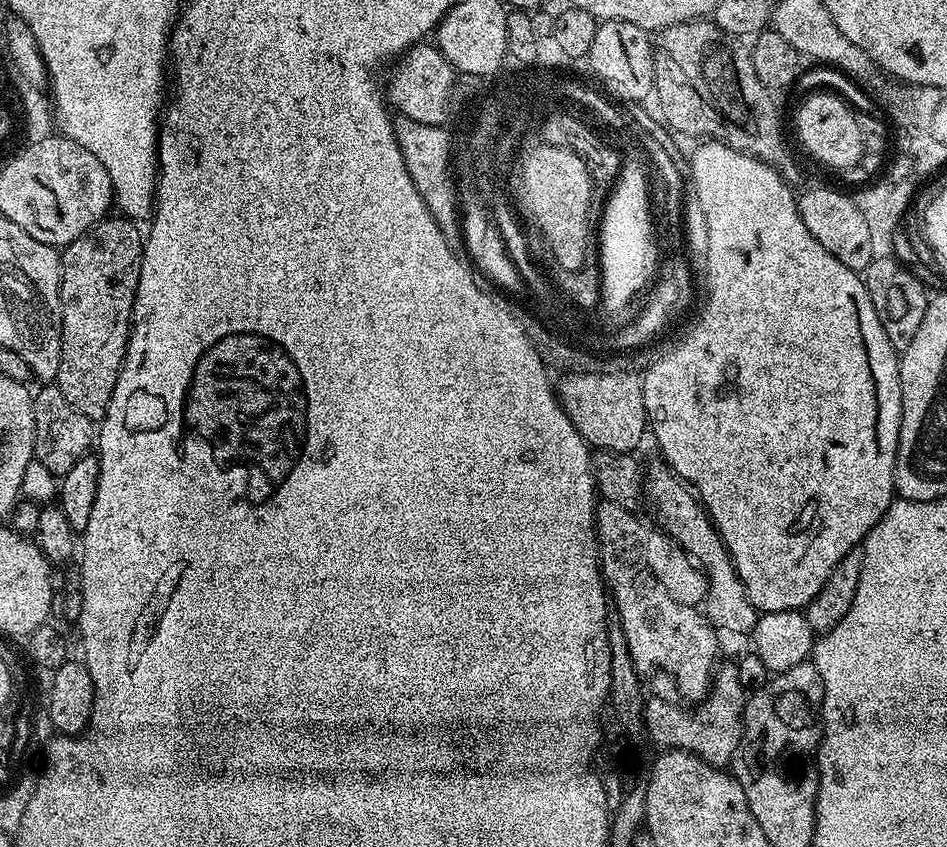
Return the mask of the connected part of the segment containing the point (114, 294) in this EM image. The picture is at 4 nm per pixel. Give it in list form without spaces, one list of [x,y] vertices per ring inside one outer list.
[[[105,218],[78,239],[63,245],[60,252],[60,365],[55,383],[66,394],[66,402],[86,414],[93,422],[103,421],[120,368],[128,349],[128,334],[132,326],[132,307],[140,277],[140,260],[144,257],[144,241],[135,223],[127,218]]]

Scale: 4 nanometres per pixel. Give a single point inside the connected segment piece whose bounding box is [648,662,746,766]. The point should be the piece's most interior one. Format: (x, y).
(714, 733)

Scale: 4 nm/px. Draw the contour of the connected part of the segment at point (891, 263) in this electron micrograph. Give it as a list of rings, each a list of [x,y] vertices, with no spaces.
[[[895,255],[888,257],[873,256],[870,266],[864,269],[862,279],[868,288],[868,303],[874,306],[874,314],[878,314],[878,322],[882,322],[882,330],[886,330],[886,338],[890,338],[890,346],[897,353],[904,352],[906,346],[918,334],[918,326],[922,326],[922,318],[926,318],[929,289],[924,283],[905,268]]]

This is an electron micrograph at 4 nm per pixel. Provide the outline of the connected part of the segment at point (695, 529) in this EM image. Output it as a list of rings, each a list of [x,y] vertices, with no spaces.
[[[659,467],[653,470],[652,476],[650,472],[650,479],[646,484],[646,500],[647,503],[652,503],[652,508],[656,511],[655,523],[677,544],[681,546],[700,544],[698,564],[706,573],[708,621],[720,630],[725,628],[728,632],[751,633],[756,625],[758,609],[752,605],[746,594],[740,575],[736,573],[736,568],[732,565],[728,548],[722,542],[720,535],[716,533],[716,527],[708,519],[708,514],[704,511],[704,506],[699,499],[667,467]]]

